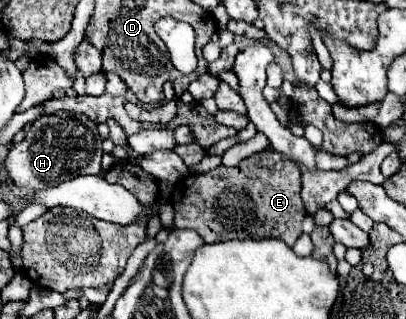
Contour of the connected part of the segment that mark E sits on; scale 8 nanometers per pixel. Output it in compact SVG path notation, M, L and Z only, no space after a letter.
M261 151L243 159L235 173L233 167L223 165L209 173L191 173L175 185L171 205L175 209L175 227L197 231L205 243L275 237L293 247L303 233L301 221L307 215L301 201L301 171L275 151Z

